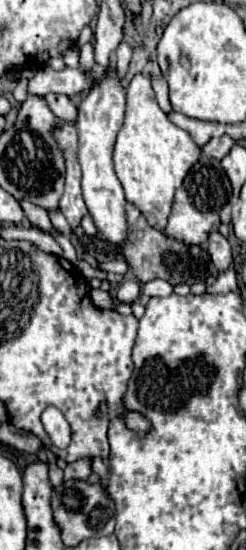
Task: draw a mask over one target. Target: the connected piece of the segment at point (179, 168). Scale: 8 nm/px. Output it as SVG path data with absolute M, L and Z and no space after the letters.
M134 76L126 90L126 116L114 148L114 170L124 186L126 200L134 204L144 214L146 222L156 230L166 228L174 192L182 186L184 176L198 162L198 158L200 148L192 136L174 126L154 100L150 76Z

